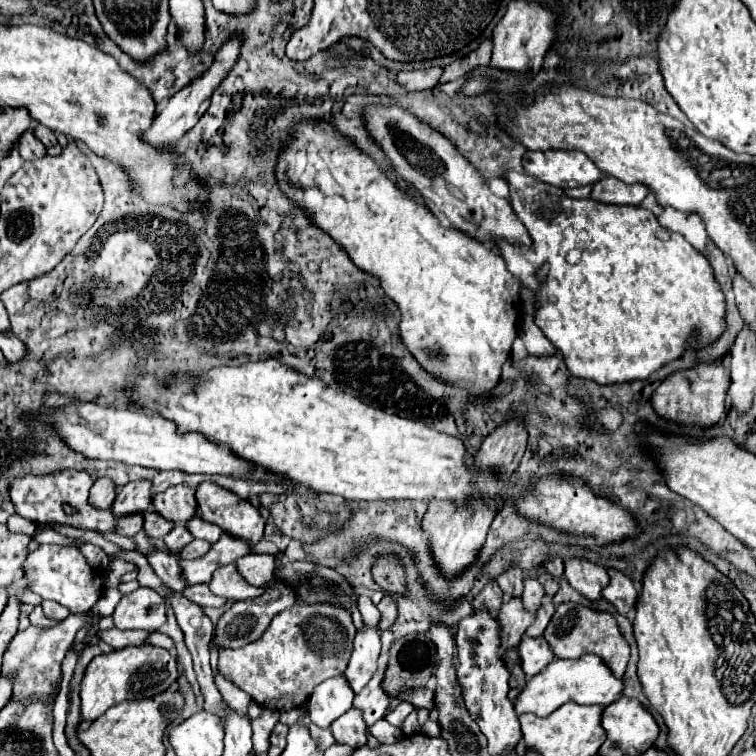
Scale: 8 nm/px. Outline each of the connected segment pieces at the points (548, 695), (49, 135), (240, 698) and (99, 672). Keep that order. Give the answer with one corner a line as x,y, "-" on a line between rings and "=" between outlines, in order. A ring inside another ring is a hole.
583,655
579,659
555,659
551,661
551,665
547,665
547,669
539,671
535,677
527,681
525,689
519,693
515,701
515,711
519,715
533,713
545,717
567,701
607,707
609,703
621,697
621,691
623,691
623,681
613,677
611,669
597,655
=
37,125
37,127
35,127
35,135
37,135
37,139
39,139
45,147
53,147
53,145
57,145
57,137
55,137
55,133
53,133
51,129
47,129
45,125
=
219,673
215,675
215,683
217,683
219,691
223,693
223,699
231,705
231,709
235,709
237,713
247,715
247,709
249,709
251,699
241,689
237,689
233,683
229,683
227,679
223,679
=
141,645
141,647
125,647
113,653
97,655
85,669
81,681
81,721
95,721
113,705
125,701
141,701
147,697
155,697
167,691
177,681
179,671
175,669
175,659
169,651

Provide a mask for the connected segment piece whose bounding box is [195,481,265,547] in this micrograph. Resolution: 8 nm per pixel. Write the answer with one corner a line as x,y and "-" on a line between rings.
203,481
197,487
197,517
219,525
225,533
247,541
251,547
263,537
265,519
259,509
235,493

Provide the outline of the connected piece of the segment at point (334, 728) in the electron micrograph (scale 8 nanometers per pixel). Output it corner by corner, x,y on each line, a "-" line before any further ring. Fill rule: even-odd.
353,707
331,723
331,733
335,737
335,743
349,745
353,749
367,743
365,729
367,729
367,725
365,725
365,721
361,717
361,711
353,709

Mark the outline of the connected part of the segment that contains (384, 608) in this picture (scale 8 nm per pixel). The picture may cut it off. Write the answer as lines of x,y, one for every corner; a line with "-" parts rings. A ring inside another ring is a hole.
383,597
377,604
377,609
381,611
381,629
387,629
393,625
395,617
397,617
397,605
391,597

